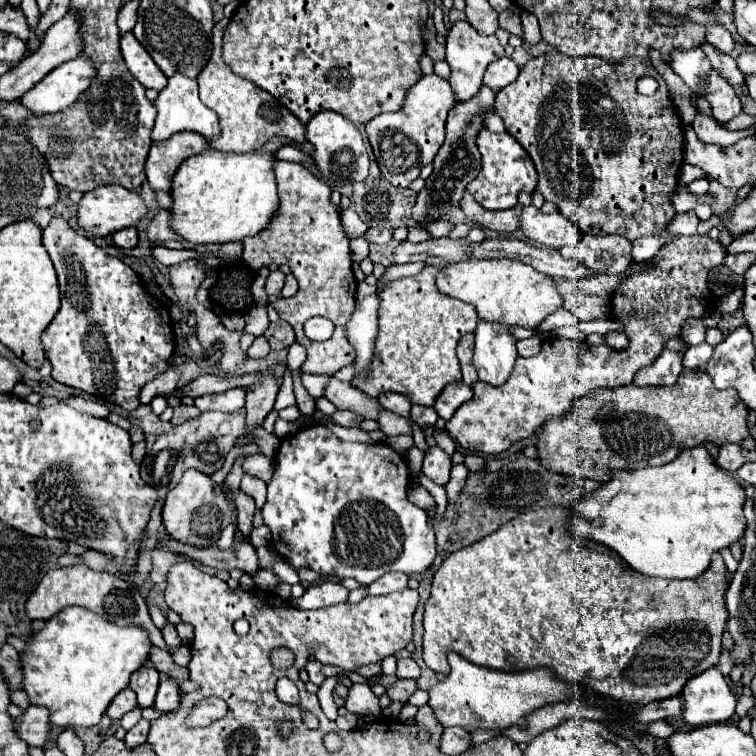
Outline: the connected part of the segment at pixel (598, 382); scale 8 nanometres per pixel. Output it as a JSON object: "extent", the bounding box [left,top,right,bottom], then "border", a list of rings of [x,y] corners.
{"extent":[445,234,727,454],"border":[[[701,234],[677,236],[675,242],[663,246],[659,254],[651,260],[655,262],[655,268],[621,280],[621,284],[617,286],[611,298],[611,316],[625,324],[625,334],[629,336],[627,350],[613,350],[611,346],[605,346],[605,344],[589,346],[585,342],[577,342],[569,338],[549,338],[543,342],[541,352],[537,356],[531,356],[531,358],[519,356],[515,360],[515,368],[503,386],[491,388],[485,382],[473,384],[473,398],[455,410],[453,418],[445,426],[445,432],[465,450],[483,452],[483,454],[501,454],[513,442],[529,438],[549,418],[565,414],[571,408],[573,400],[579,396],[585,396],[589,390],[619,388],[619,386],[631,384],[635,372],[643,366],[653,364],[653,360],[661,354],[663,344],[669,338],[679,338],[679,330],[687,318],[701,318],[705,310],[711,306],[713,298],[707,288],[707,274],[709,270],[719,266],[725,256],[727,256],[727,250],[725,246],[721,246],[719,240],[713,240]]]}

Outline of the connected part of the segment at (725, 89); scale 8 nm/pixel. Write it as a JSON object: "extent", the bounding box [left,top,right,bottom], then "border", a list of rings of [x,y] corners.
{"extent":[707,72,741,120],"border":[[[715,72],[709,74],[709,88],[707,88],[707,100],[713,108],[713,116],[717,120],[731,120],[741,112],[741,102],[735,94],[735,90]]]}

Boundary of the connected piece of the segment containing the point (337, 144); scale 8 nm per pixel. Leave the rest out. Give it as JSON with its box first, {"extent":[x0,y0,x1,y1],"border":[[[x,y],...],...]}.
{"extent":[305,112,369,188],"border":[[[319,112],[315,114],[309,122],[307,122],[307,132],[305,132],[307,142],[313,144],[313,162],[317,168],[317,176],[329,184],[331,188],[335,186],[347,186],[347,184],[355,184],[355,182],[363,182],[369,174],[369,156],[363,144],[363,138],[359,134],[359,130],[355,128],[353,122],[349,122],[347,118],[339,116],[337,112]]]}

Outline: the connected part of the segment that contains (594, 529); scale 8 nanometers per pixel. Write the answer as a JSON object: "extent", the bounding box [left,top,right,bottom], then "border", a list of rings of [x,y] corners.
{"extent":[571,446,747,578],"border":[[[697,446],[683,450],[677,460],[659,468],[649,466],[641,470],[613,472],[611,482],[603,484],[575,506],[571,532],[579,538],[597,540],[609,546],[639,574],[659,578],[697,578],[709,568],[713,552],[719,552],[743,538],[747,528],[743,514],[745,498],[745,488],[717,466],[705,446]]]}

